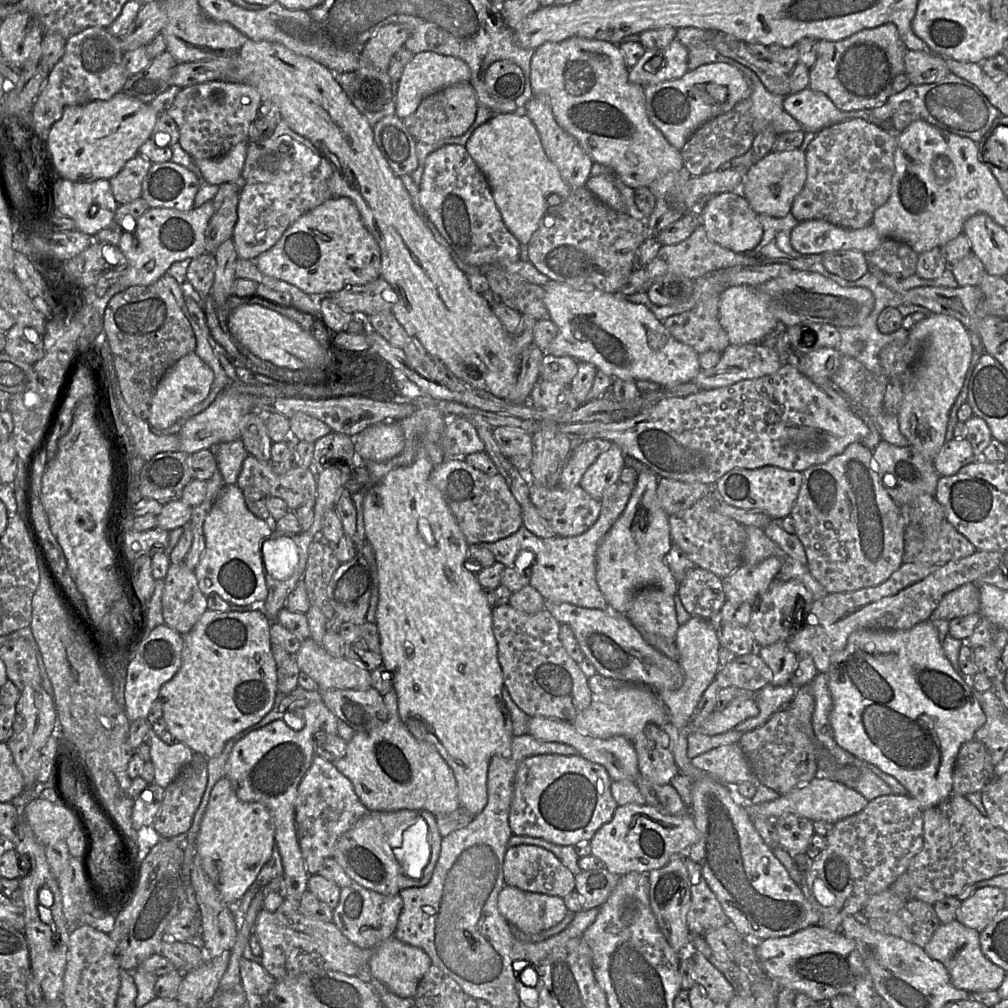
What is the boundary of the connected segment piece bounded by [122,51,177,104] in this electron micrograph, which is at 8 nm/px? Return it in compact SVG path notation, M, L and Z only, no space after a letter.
M164 51L152 59L143 71L129 76L122 92L149 104L171 86L170 79L176 65L172 55Z

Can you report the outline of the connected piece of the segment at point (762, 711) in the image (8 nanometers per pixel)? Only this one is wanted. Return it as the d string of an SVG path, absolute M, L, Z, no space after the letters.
M790 682L782 686L769 684L758 690L754 695L754 700L759 709L758 715L744 720L736 725L734 729L745 734L764 725L778 711L780 706L792 701L797 690L798 688Z

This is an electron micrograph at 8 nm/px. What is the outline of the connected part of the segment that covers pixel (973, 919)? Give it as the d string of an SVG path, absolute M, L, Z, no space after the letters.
M997 887L978 889L961 902L956 920L980 933L999 912L1005 909L1005 900L1005 893Z

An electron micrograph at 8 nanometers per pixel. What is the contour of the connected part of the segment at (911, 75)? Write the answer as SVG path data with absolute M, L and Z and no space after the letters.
M908 50L904 55L904 73L912 85L931 84L950 73L945 59L935 53Z

